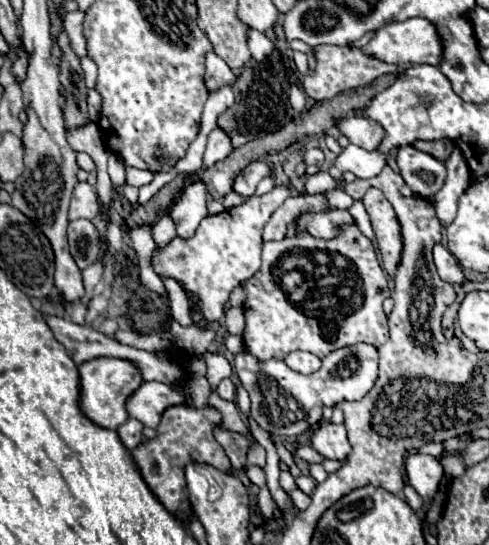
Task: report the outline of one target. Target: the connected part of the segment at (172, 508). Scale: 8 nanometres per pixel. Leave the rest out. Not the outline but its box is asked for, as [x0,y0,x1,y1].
[130,405,232,521]

